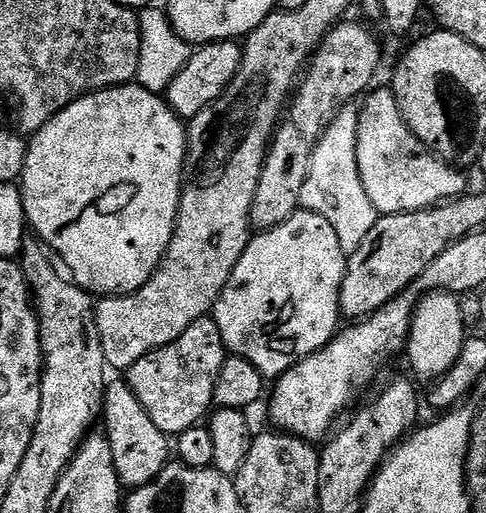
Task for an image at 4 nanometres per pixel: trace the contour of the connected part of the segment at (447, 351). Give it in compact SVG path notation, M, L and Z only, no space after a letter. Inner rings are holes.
M435 291L425 294L419 300L418 305L414 309L414 318L410 320L410 338L406 340L404 350L405 356L410 356L410 369L415 373L413 376L419 382L433 383L447 373L456 363L456 359L460 359L460 351L464 347L464 343L468 339L468 327L464 323L464 319L460 315L460 303L458 297L452 293L443 293Z

